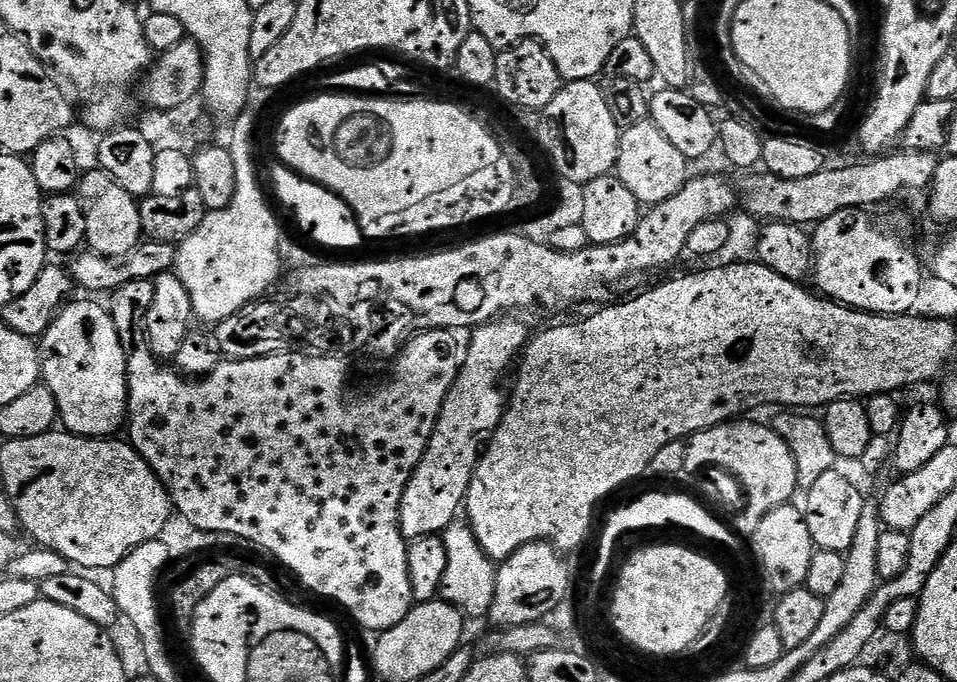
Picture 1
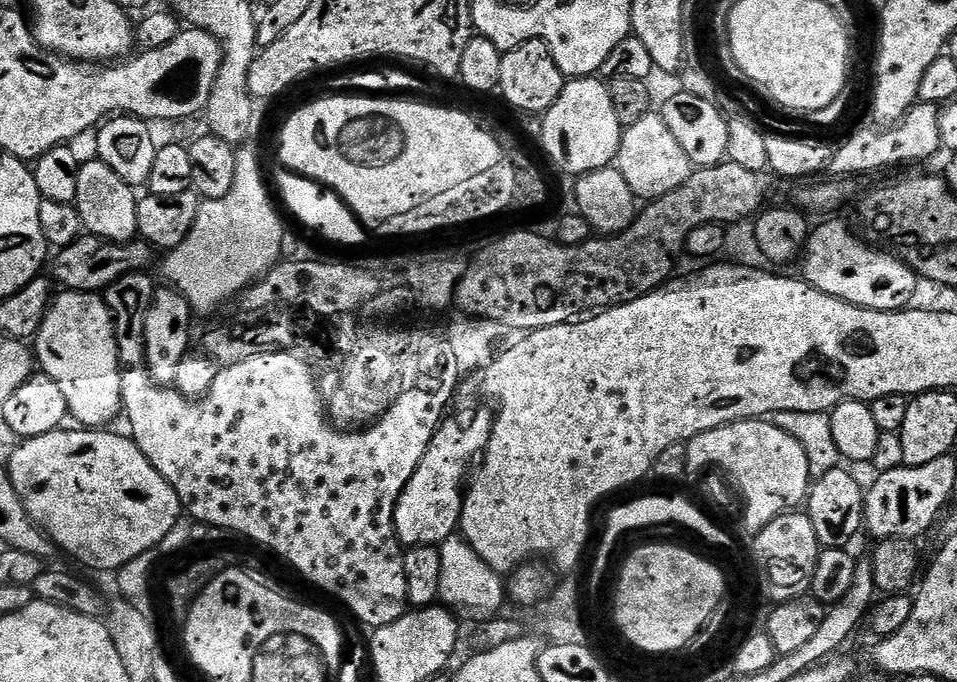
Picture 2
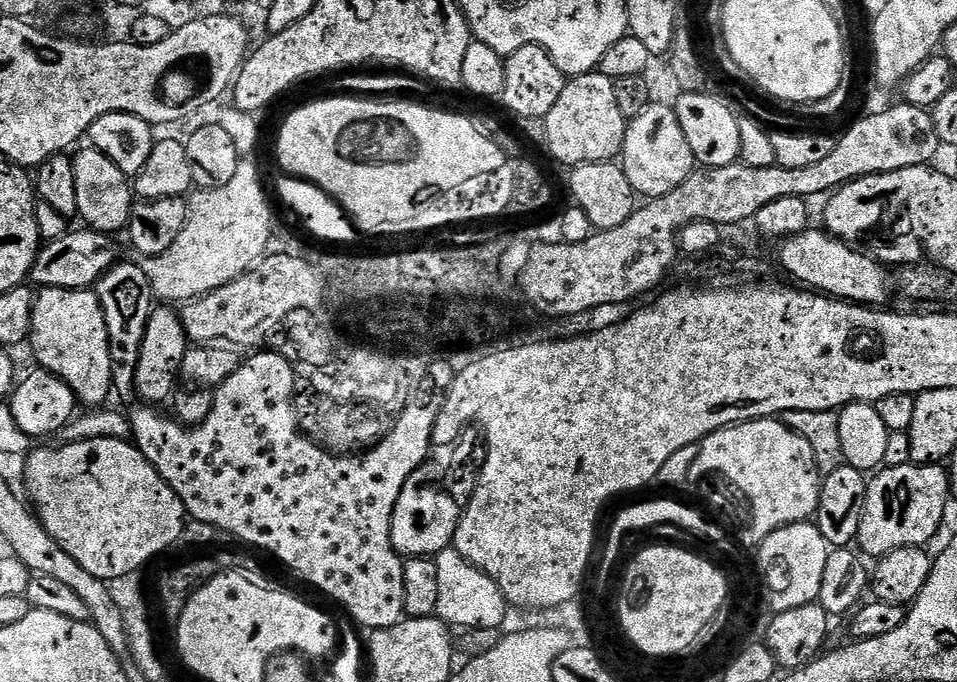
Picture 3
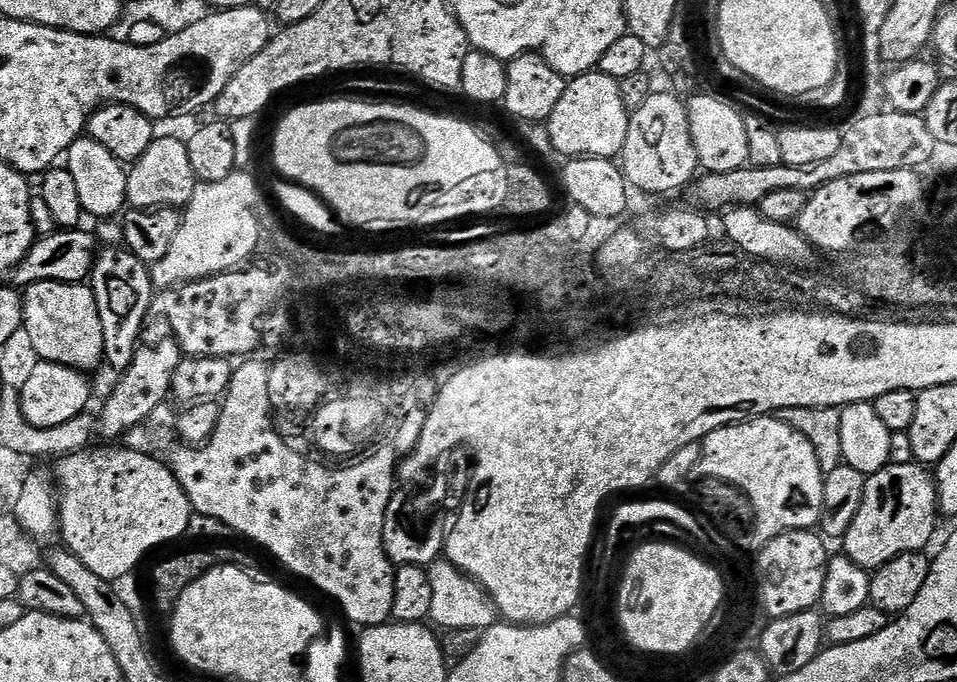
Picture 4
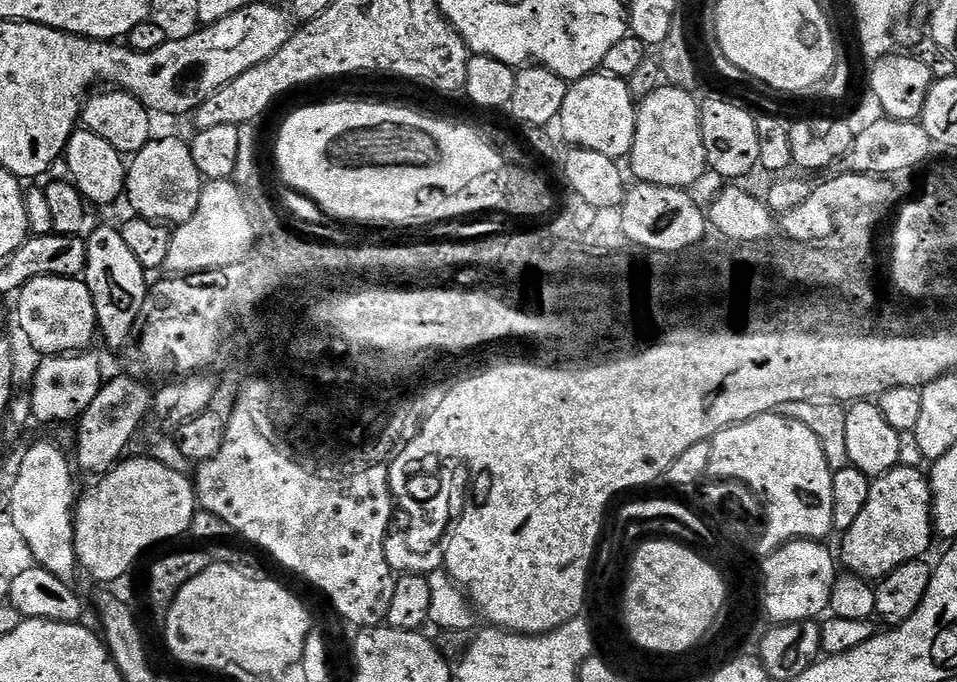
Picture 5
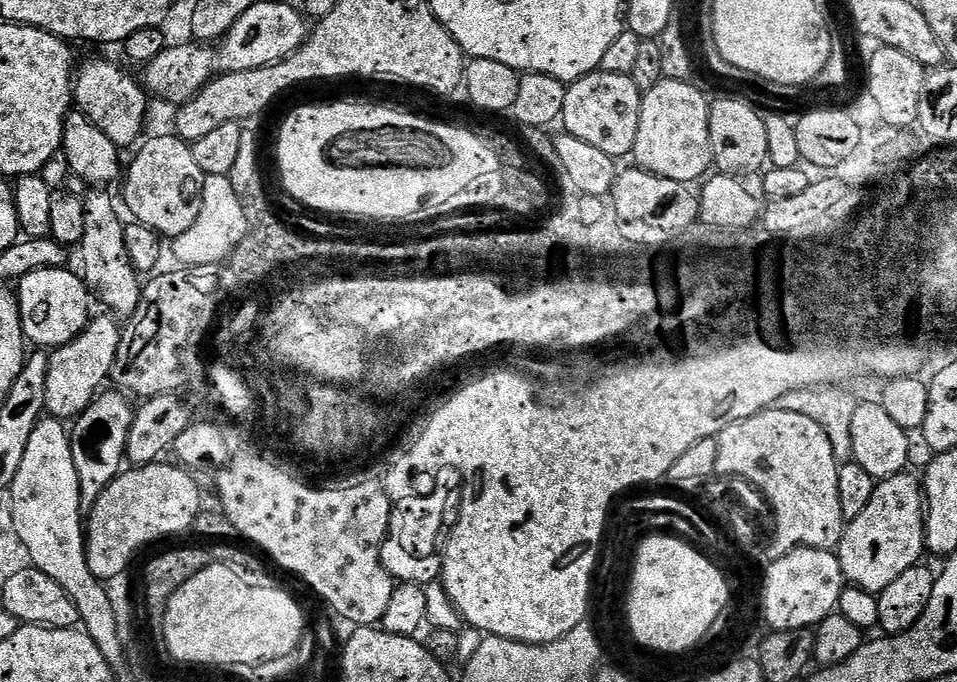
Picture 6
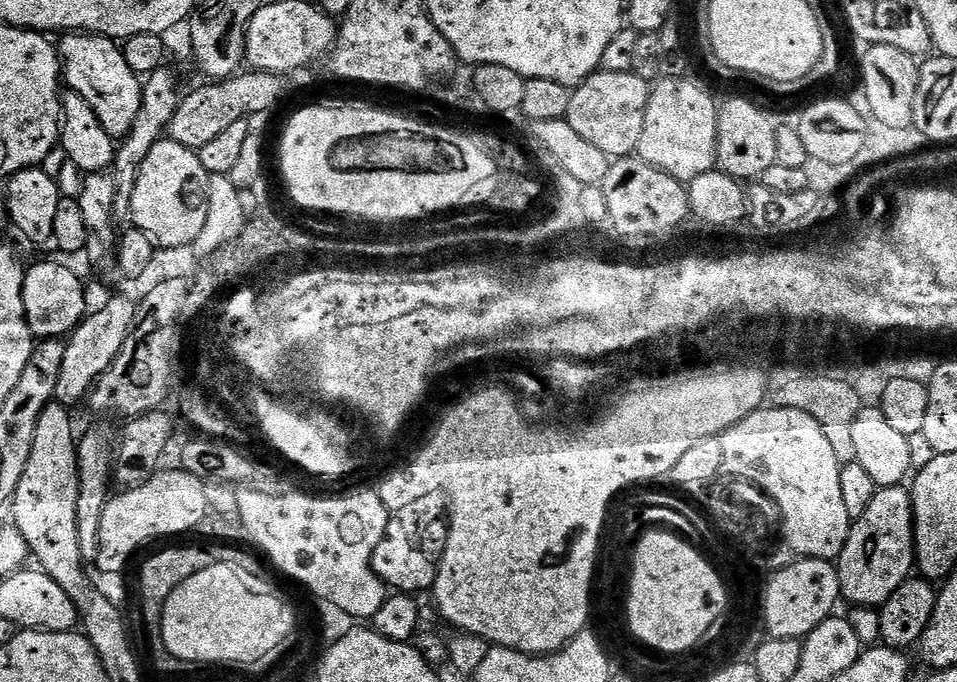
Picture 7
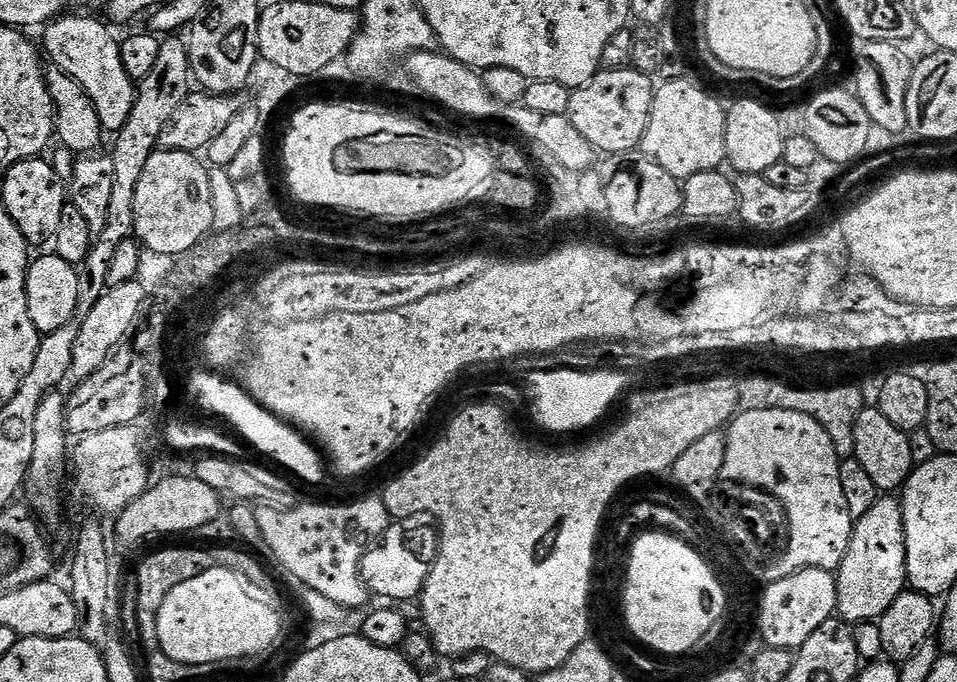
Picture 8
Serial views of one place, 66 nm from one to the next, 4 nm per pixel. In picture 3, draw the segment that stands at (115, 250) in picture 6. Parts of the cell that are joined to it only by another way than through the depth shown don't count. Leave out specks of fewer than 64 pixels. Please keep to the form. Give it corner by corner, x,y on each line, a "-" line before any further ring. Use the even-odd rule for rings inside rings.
118,262
94,285
96,297
100,299
106,318
110,358
112,359
112,382
117,393
133,391
136,367
140,357
140,343
154,307
152,287
143,267
139,263
124,263

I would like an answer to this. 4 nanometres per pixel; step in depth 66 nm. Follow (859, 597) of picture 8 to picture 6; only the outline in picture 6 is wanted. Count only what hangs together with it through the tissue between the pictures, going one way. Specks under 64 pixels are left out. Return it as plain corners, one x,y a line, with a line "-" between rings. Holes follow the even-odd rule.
907,471
899,472
896,476
891,476
885,480
879,481
870,497
870,503
858,514
858,518
847,521
844,533
840,539
838,555
842,574
845,581
853,588
861,588
866,592
878,594
890,586
899,578
905,570
910,570
910,566
921,563
925,555
926,545
924,542
924,513
926,511
926,501
924,498
924,489
921,481
916,480

